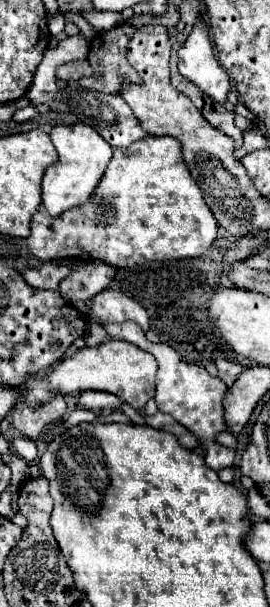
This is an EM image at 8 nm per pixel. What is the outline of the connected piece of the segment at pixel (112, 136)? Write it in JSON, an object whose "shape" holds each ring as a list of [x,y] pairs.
{"shape":[[[83,33],[75,35],[75,37],[65,37],[59,41],[59,45],[55,49],[47,49],[43,55],[41,65],[35,71],[35,81],[29,87],[29,101],[39,105],[49,105],[53,111],[61,111],[61,113],[75,113],[79,117],[79,121],[83,121],[85,125],[93,127],[97,133],[103,135],[103,139],[111,145],[111,147],[119,147],[119,149],[127,149],[131,143],[147,137],[149,133],[141,127],[139,119],[133,115],[133,111],[129,109],[129,105],[123,101],[121,95],[105,95],[99,91],[89,91],[83,89],[79,85],[69,85],[67,91],[59,89],[55,83],[55,69],[61,64],[75,61],[77,59],[86,59],[89,54],[89,41],[85,39]]]}

